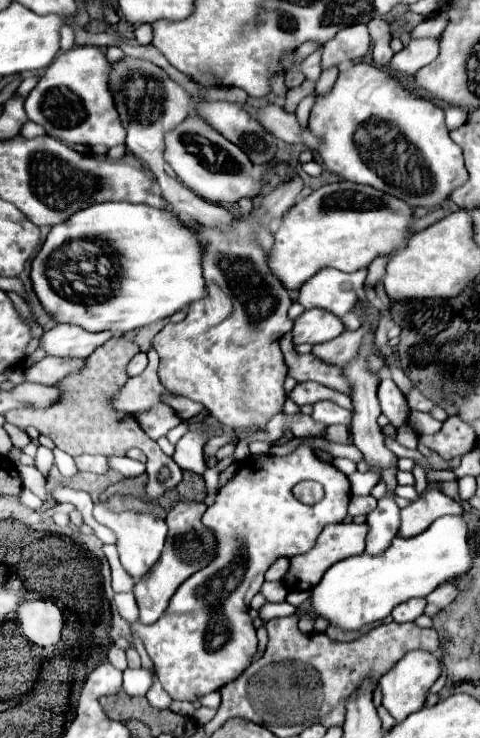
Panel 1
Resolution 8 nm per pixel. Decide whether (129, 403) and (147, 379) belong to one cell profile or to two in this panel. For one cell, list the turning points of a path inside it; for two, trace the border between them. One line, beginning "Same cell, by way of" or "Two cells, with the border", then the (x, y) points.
Same cell, by way of (140, 392)

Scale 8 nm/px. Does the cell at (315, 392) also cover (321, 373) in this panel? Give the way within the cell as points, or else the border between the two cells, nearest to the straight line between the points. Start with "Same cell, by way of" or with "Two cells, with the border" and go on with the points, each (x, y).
Two cells, with the border (298, 383), (321, 383), (326, 387), (337, 389), (338, 391), (341, 391), (342, 393), (349, 395)

